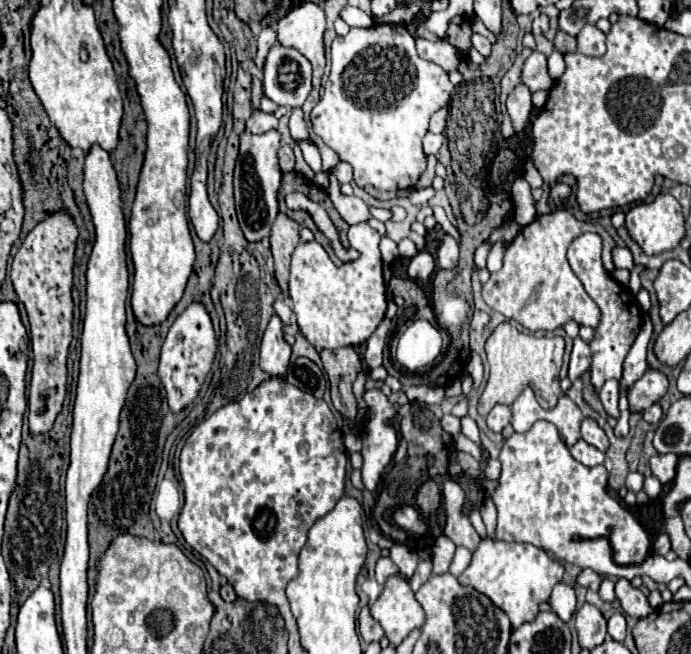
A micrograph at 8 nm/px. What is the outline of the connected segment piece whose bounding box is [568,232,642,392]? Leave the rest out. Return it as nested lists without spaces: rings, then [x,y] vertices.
[[[584,232],[580,234],[568,248],[568,262],[574,270],[574,274],[580,278],[584,284],[588,296],[598,304],[602,318],[600,324],[594,328],[594,338],[590,342],[592,350],[592,364],[590,364],[590,382],[596,392],[604,386],[608,378],[616,378],[618,382],[622,380],[622,364],[628,354],[628,348],[634,344],[636,336],[640,334],[642,328],[642,310],[634,302],[634,296],[628,288],[618,284],[612,274],[608,274],[602,266],[602,240],[594,232]]]

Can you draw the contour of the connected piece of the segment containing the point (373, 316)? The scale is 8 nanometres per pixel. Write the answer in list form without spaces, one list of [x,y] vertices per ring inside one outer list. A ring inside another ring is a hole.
[[[364,222],[349,227],[349,244],[359,251],[360,258],[354,262],[346,262],[344,266],[336,266],[326,250],[318,242],[304,242],[298,244],[292,254],[292,268],[290,268],[290,298],[294,300],[294,314],[300,324],[300,332],[304,338],[316,346],[318,350],[324,348],[340,348],[340,346],[358,346],[370,338],[370,334],[378,328],[386,312],[386,288],[382,278],[382,260],[378,250],[380,234]]]

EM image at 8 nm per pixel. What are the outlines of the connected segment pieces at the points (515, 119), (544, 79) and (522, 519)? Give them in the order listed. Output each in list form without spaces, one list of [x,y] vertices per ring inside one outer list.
[[[518,84],[508,100],[506,100],[506,108],[508,108],[508,114],[512,118],[512,124],[516,128],[516,132],[522,132],[524,126],[528,124],[528,118],[530,118],[530,110],[532,110],[532,102],[530,102],[530,92],[528,88],[524,88],[524,84]]]
[[[532,52],[530,58],[524,62],[522,82],[530,88],[530,92],[538,90],[550,90],[554,86],[554,80],[548,74],[548,58],[542,52]]]
[[[536,422],[524,434],[512,434],[500,452],[502,474],[492,492],[498,508],[496,540],[530,542],[564,560],[566,538],[608,538],[612,558],[620,566],[640,564],[650,554],[650,538],[620,501],[608,494],[604,466],[586,468],[576,462],[550,422]]]

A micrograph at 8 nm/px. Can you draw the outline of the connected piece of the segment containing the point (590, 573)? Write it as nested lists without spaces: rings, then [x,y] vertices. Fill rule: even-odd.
[[[584,568],[584,570],[578,574],[578,578],[576,578],[576,584],[578,584],[578,586],[590,588],[590,590],[594,590],[594,592],[598,592],[600,582],[602,582],[602,578],[600,578],[594,570],[590,570],[590,568]]]

